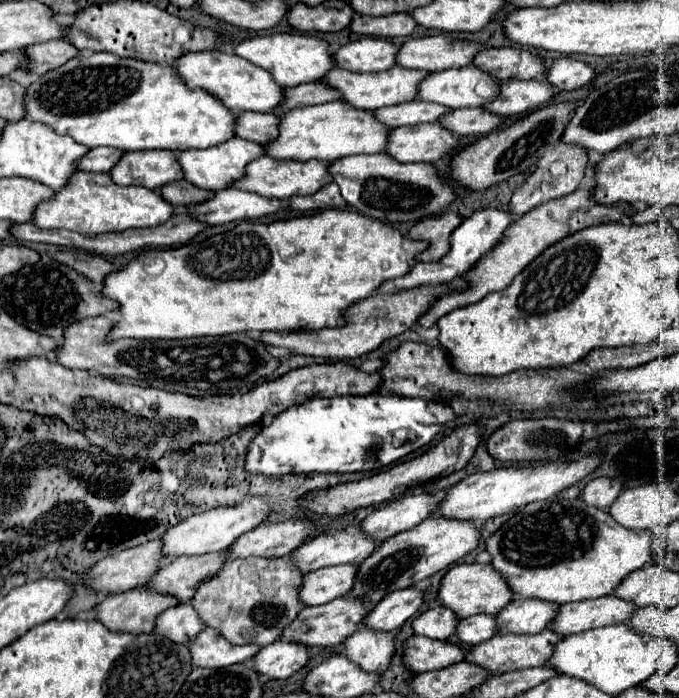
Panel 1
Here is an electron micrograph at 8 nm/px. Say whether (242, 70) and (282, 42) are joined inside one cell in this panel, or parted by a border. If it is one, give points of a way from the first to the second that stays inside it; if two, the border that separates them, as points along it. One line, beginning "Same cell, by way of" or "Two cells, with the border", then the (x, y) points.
Two cells, with the border (233, 54), (249, 61), (252, 65), (265, 69), (272, 75), (274, 81), (278, 82), (278, 85), (281, 85), (283, 88)

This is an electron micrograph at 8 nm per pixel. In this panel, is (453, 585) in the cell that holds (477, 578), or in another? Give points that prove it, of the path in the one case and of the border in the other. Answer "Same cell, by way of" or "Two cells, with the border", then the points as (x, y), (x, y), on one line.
Same cell, by way of (456, 580)

